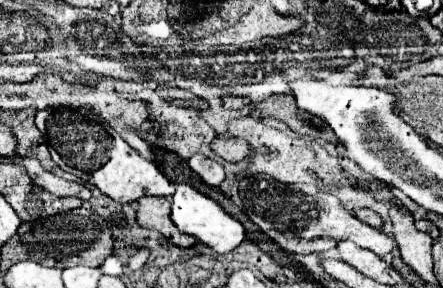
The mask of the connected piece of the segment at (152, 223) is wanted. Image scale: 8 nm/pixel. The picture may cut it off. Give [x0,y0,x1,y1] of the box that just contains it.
[136,197,196,247]

